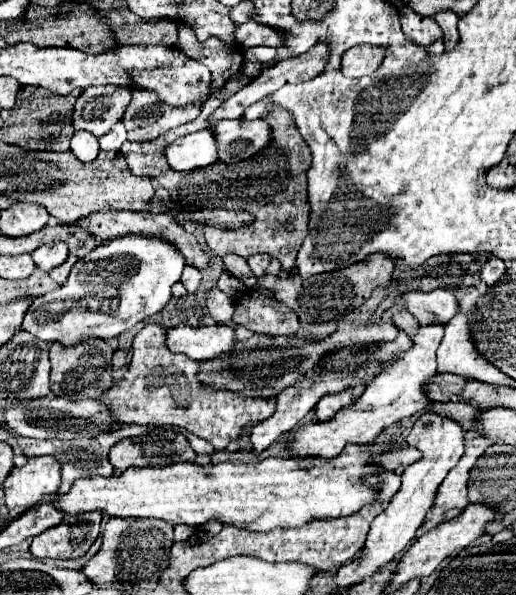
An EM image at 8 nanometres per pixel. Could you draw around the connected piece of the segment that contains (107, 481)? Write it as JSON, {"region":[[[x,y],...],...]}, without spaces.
{"region":[[[346,446],[346,450],[330,460],[306,460],[298,462],[294,458],[266,458],[262,462],[252,464],[220,464],[220,466],[200,466],[192,462],[180,462],[164,467],[130,467],[120,476],[90,476],[78,478],[70,490],[56,500],[52,500],[58,510],[64,514],[82,514],[82,512],[104,512],[108,516],[118,518],[160,518],[164,522],[176,524],[190,524],[200,526],[208,520],[218,520],[222,524],[232,524],[244,530],[274,530],[274,528],[300,528],[314,518],[336,518],[336,516],[350,516],[358,512],[364,504],[370,504],[376,496],[376,490],[366,486],[362,478],[374,470],[368,460],[374,456],[384,454],[392,446]]]}

